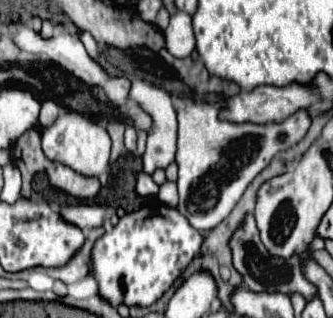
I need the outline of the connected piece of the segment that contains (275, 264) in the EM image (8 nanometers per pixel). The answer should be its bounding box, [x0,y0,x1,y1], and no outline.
[231,215,317,299]

